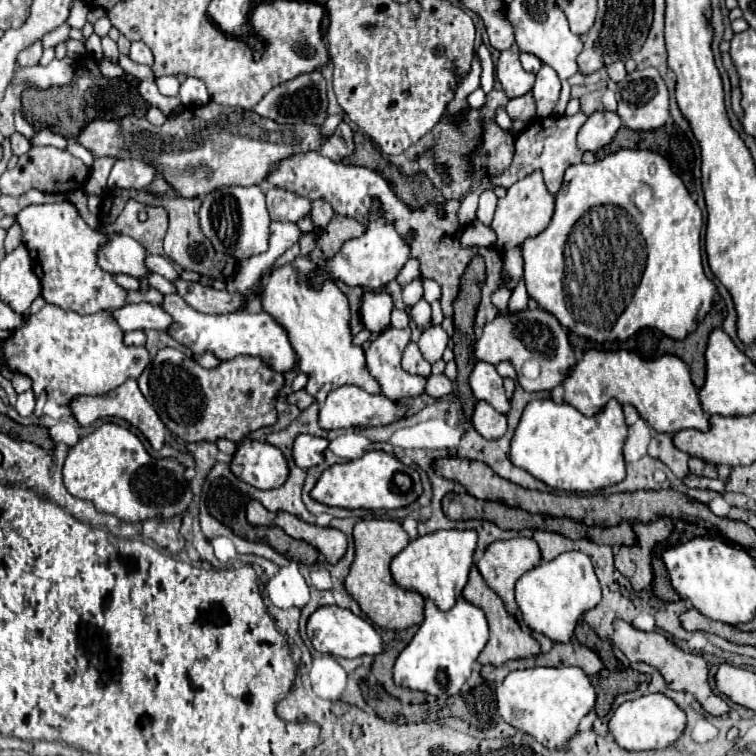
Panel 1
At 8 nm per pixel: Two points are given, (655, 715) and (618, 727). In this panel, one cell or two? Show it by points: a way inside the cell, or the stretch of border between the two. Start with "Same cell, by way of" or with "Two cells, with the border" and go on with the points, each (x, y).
Same cell, by way of (637, 723)

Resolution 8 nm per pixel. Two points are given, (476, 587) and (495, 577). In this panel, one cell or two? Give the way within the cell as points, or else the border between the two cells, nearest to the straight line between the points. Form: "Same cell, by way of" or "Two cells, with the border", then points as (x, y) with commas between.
Two cells, with the border (476, 564), (486, 583), (504, 601), (508, 613), (511, 613), (519, 622), (523, 623)

